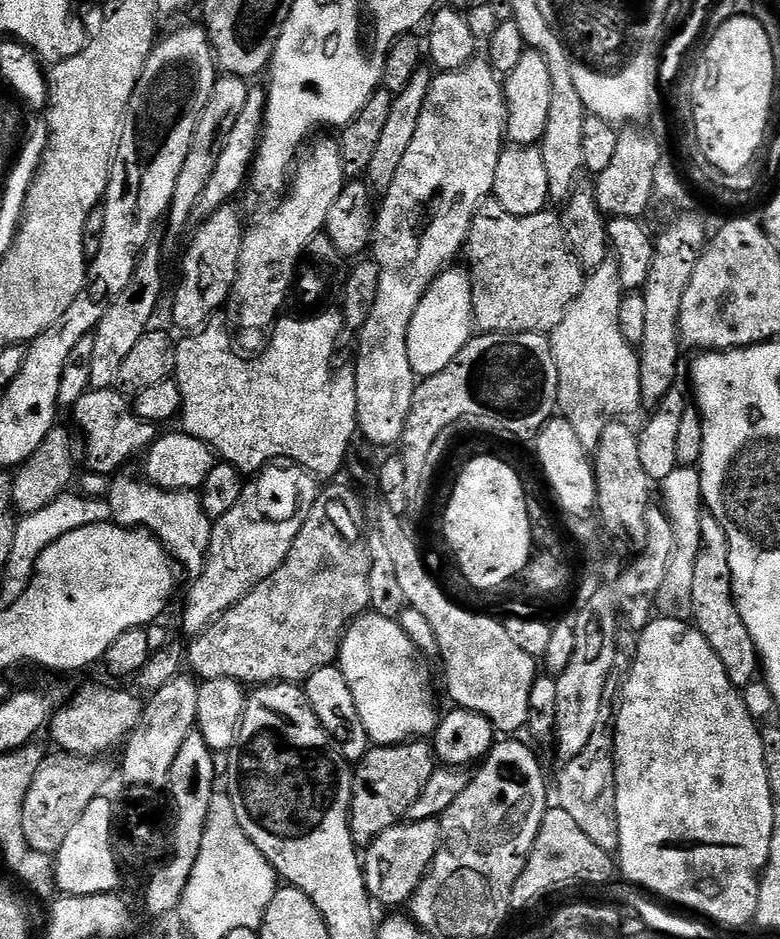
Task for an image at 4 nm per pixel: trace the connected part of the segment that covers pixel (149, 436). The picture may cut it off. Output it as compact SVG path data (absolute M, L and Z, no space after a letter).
M92 388L82 394L76 404L71 405L70 412L84 435L85 446L88 447L88 468L100 476L111 477L119 473L123 469L120 467L135 452L143 453L151 448L152 441L158 435L157 425L138 418L129 397L116 388Z

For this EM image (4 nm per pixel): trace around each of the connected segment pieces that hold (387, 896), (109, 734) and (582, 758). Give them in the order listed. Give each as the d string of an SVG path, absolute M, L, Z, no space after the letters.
M439 820L401 822L390 830L386 830L377 840L367 845L362 856L364 881L368 887L369 896L375 898L379 903L381 900L388 910L395 909L392 908L395 904L407 905L418 890L420 883L428 875L439 845Z
M88 684L76 697L56 709L52 717L50 733L57 749L75 756L100 758L111 748L119 749L136 727L139 726L145 707L145 701L131 696L128 692L115 692L112 688L99 688Z
M597 730L590 734L590 742L586 742L586 750L573 760L563 765L556 784L554 780L554 796L558 799L558 807L566 810L574 822L578 822L578 830L594 842L605 854L612 854L619 849L620 835L616 825L616 798L614 795L614 777L616 761L614 759L614 736L611 731Z

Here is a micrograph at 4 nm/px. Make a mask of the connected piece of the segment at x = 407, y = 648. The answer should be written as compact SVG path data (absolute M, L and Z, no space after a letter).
M369 611L348 625L340 642L338 667L342 670L342 674L346 674L346 686L350 686L350 694L354 694L354 703L358 705L358 715L362 717L362 726L366 726L366 734L373 745L406 744L410 740L428 738L435 733L436 726L440 723L441 713L436 712L436 692L432 689L432 676L428 673L428 668L424 663L426 663L425 657L416 649L414 642L406 638L406 630L402 630L399 619L382 618L378 613Z

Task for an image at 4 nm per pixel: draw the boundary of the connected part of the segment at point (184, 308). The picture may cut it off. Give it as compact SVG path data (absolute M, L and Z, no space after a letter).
M232 206L219 208L210 219L203 221L200 228L192 236L188 249L184 252L184 261L180 264L180 281L176 284L176 297L172 300L172 320L181 328L181 333L191 334L204 327L213 319L212 316L224 303L229 303L232 287L236 285L238 274L238 254L242 250L242 242L246 231L245 221L240 221L238 213Z

